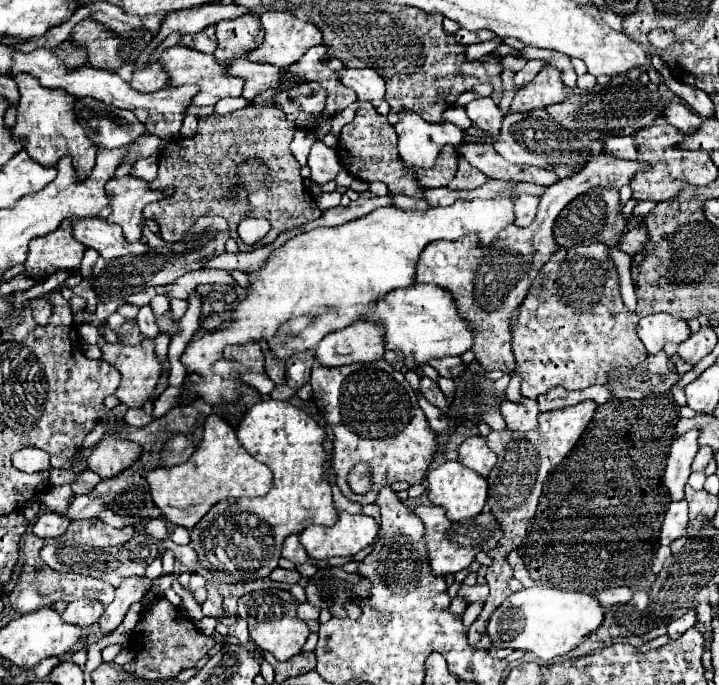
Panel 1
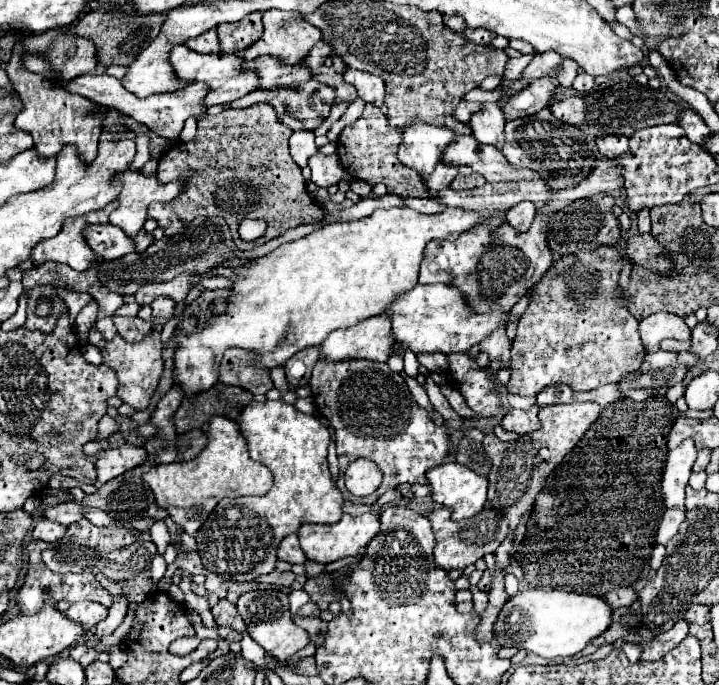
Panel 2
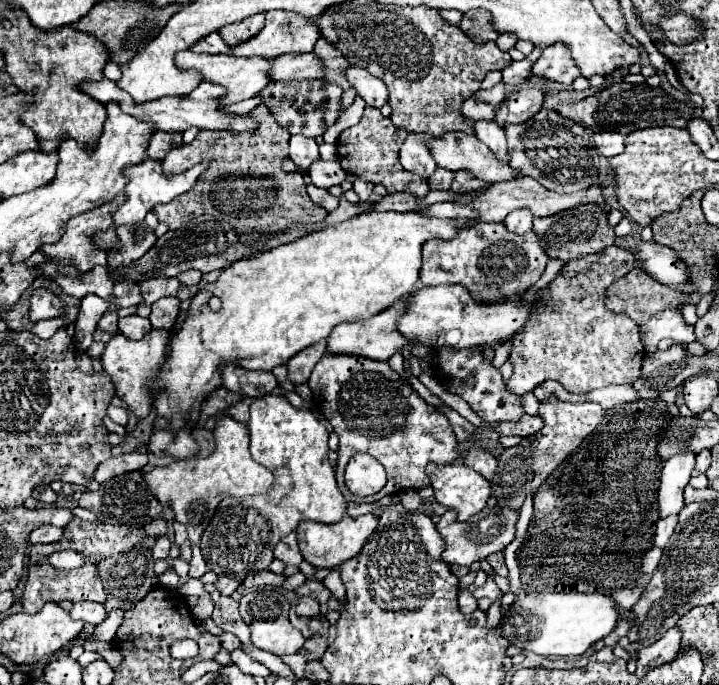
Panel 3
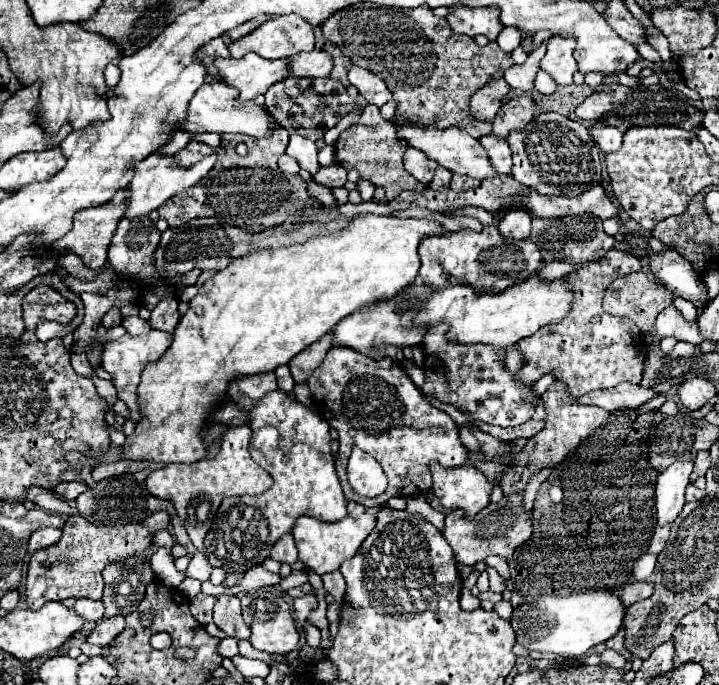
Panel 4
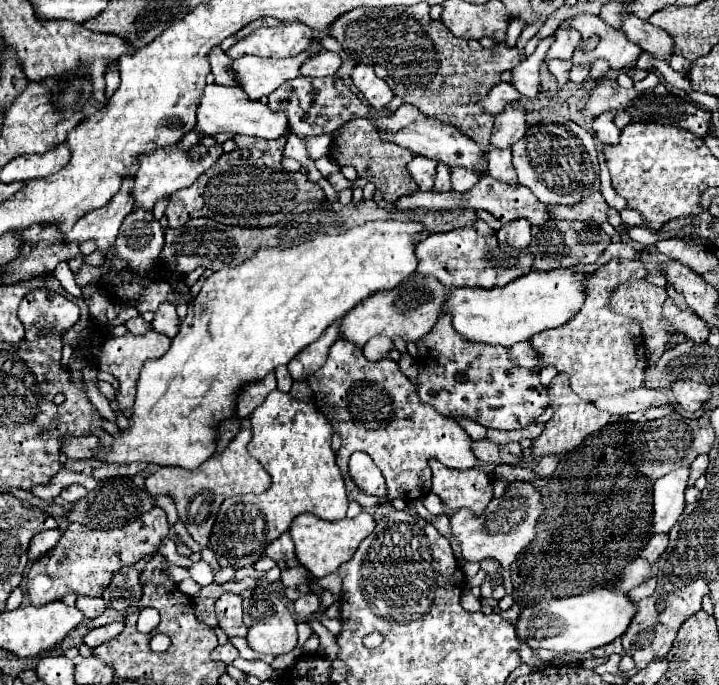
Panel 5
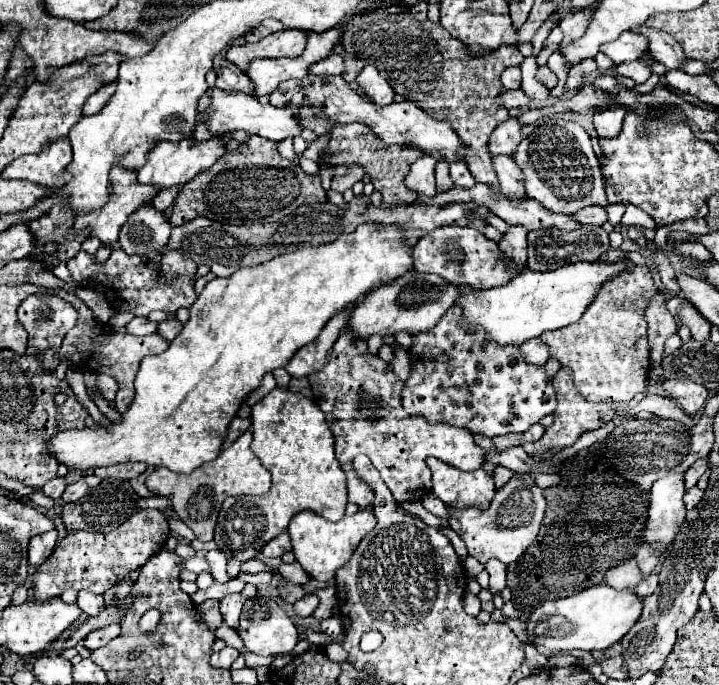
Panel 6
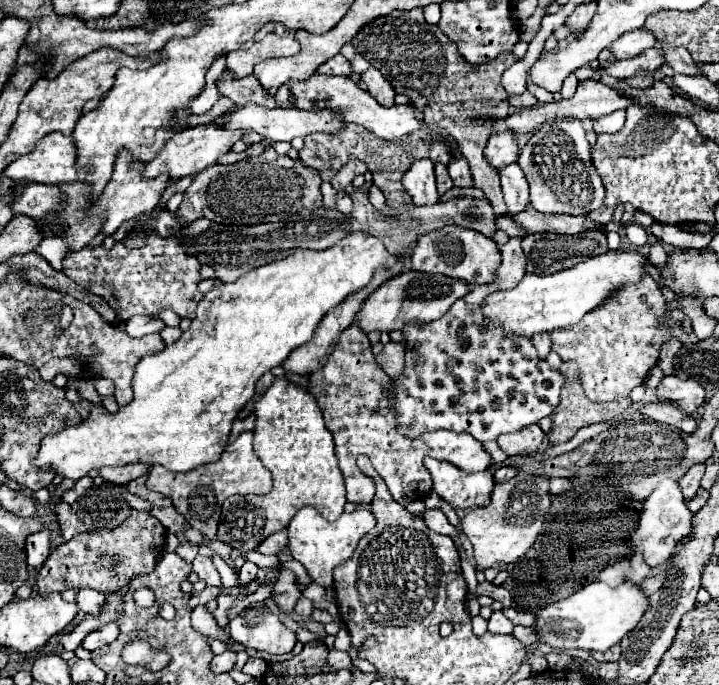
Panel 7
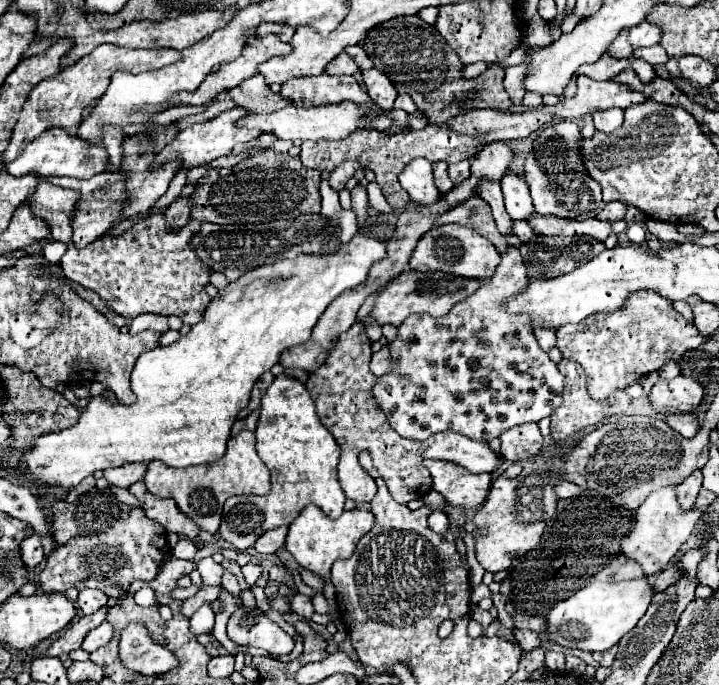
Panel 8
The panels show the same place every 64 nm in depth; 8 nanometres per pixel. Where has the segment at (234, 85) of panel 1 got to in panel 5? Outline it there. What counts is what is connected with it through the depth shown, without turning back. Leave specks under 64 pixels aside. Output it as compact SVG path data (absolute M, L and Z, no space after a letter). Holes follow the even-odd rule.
M312 40L310 46L306 48L306 52L302 52L294 58L274 60L274 58L242 56L242 58L234 60L232 72L240 80L244 92L252 100L260 100L262 96L268 96L270 92L274 92L282 82L292 80L292 78L300 78L302 76L300 66L308 58L312 58L320 52L324 52L324 46L318 40Z

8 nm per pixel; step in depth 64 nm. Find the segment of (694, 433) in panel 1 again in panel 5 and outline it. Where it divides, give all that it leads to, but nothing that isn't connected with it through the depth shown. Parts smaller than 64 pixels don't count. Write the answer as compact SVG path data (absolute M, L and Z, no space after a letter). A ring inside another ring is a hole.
M688 468L672 470L652 486L652 534L668 534L684 510Z

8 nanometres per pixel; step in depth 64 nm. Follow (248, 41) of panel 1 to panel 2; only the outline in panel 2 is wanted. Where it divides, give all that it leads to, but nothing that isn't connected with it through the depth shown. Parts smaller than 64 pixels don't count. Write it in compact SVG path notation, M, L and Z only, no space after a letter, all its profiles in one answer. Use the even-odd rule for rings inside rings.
M256 12L256 14L244 16L238 22L220 24L216 30L218 30L222 54L236 54L242 48L248 48L250 44L254 44L258 36L262 36L262 14Z

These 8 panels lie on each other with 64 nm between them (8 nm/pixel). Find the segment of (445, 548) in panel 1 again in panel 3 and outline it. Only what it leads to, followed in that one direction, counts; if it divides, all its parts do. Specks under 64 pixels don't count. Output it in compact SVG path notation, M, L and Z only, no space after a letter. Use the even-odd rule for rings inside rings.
M496 504L496 506L486 506L480 514L472 516L466 522L458 522L456 520L456 512L448 510L440 522L438 522L438 532L442 534L442 538L446 540L446 552L444 552L444 560L448 564L460 564L460 566L470 566L472 562L484 560L486 556L494 554L494 552L502 552L514 538L516 538L516 522L518 522L518 514L512 508L506 508L504 504Z

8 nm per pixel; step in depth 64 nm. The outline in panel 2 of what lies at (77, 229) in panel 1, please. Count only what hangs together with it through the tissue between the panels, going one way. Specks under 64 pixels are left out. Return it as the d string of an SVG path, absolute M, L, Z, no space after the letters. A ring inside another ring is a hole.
M90 224L84 228L84 236L90 248L104 260L122 258L134 252L132 240L126 238L124 232L114 224Z

